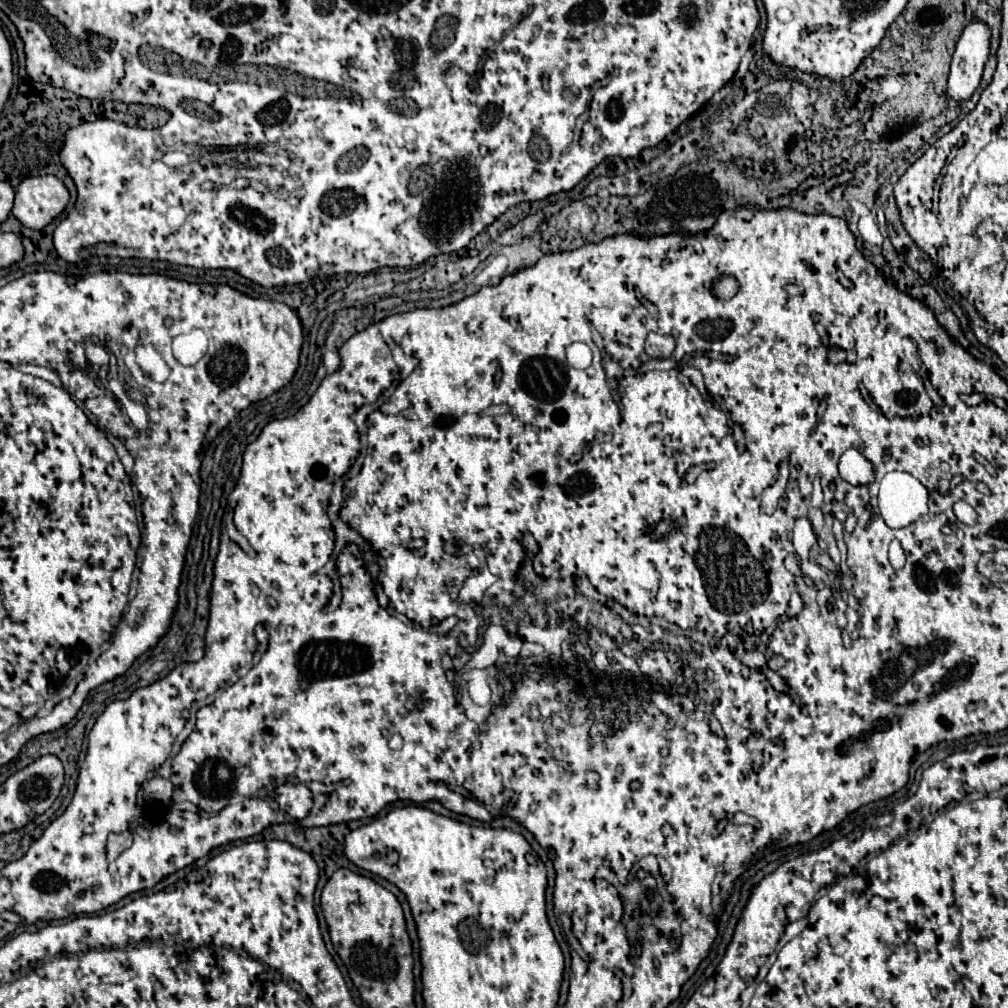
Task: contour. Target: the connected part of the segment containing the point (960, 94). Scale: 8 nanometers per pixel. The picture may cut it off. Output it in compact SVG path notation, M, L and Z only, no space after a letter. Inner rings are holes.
M972 18L960 40L950 64L948 96L956 102L968 100L980 84L984 64L990 54L990 28L980 18Z

